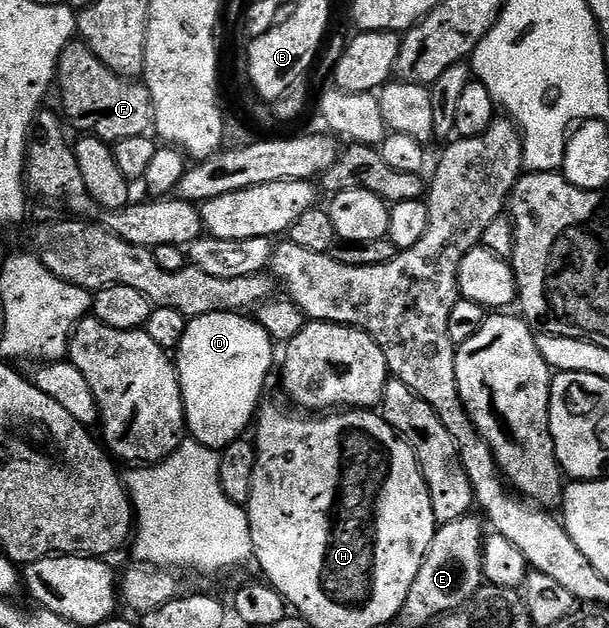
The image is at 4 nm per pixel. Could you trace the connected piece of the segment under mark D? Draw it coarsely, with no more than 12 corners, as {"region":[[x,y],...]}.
{"region":[[253,316],[187,320],[186,428],[221,451],[251,428],[276,342]]}

